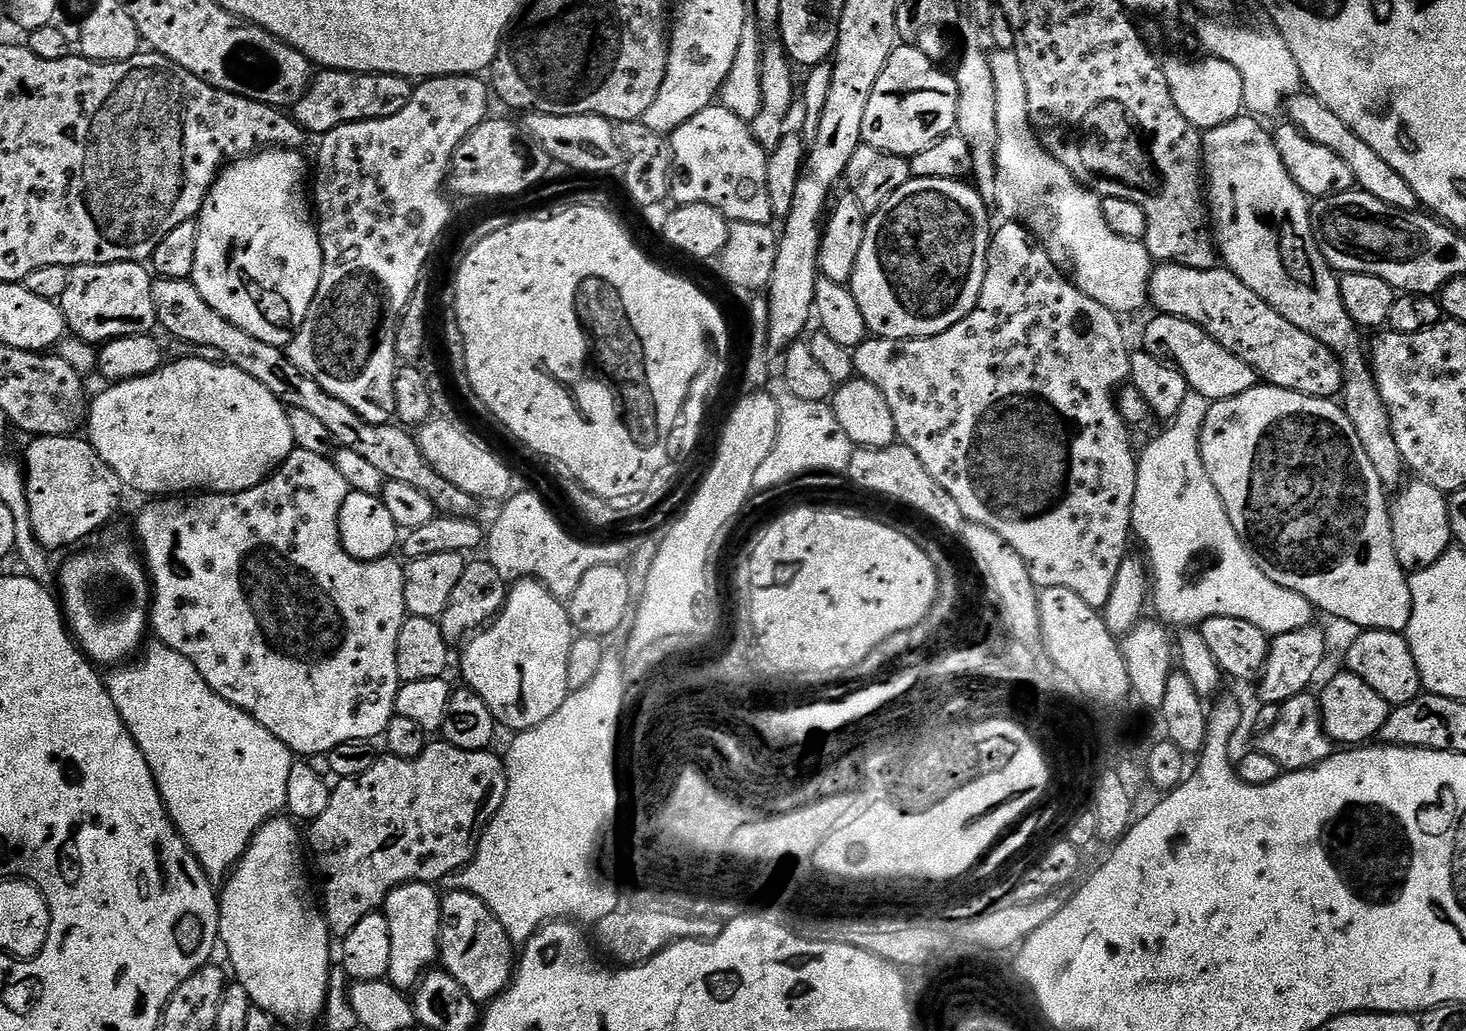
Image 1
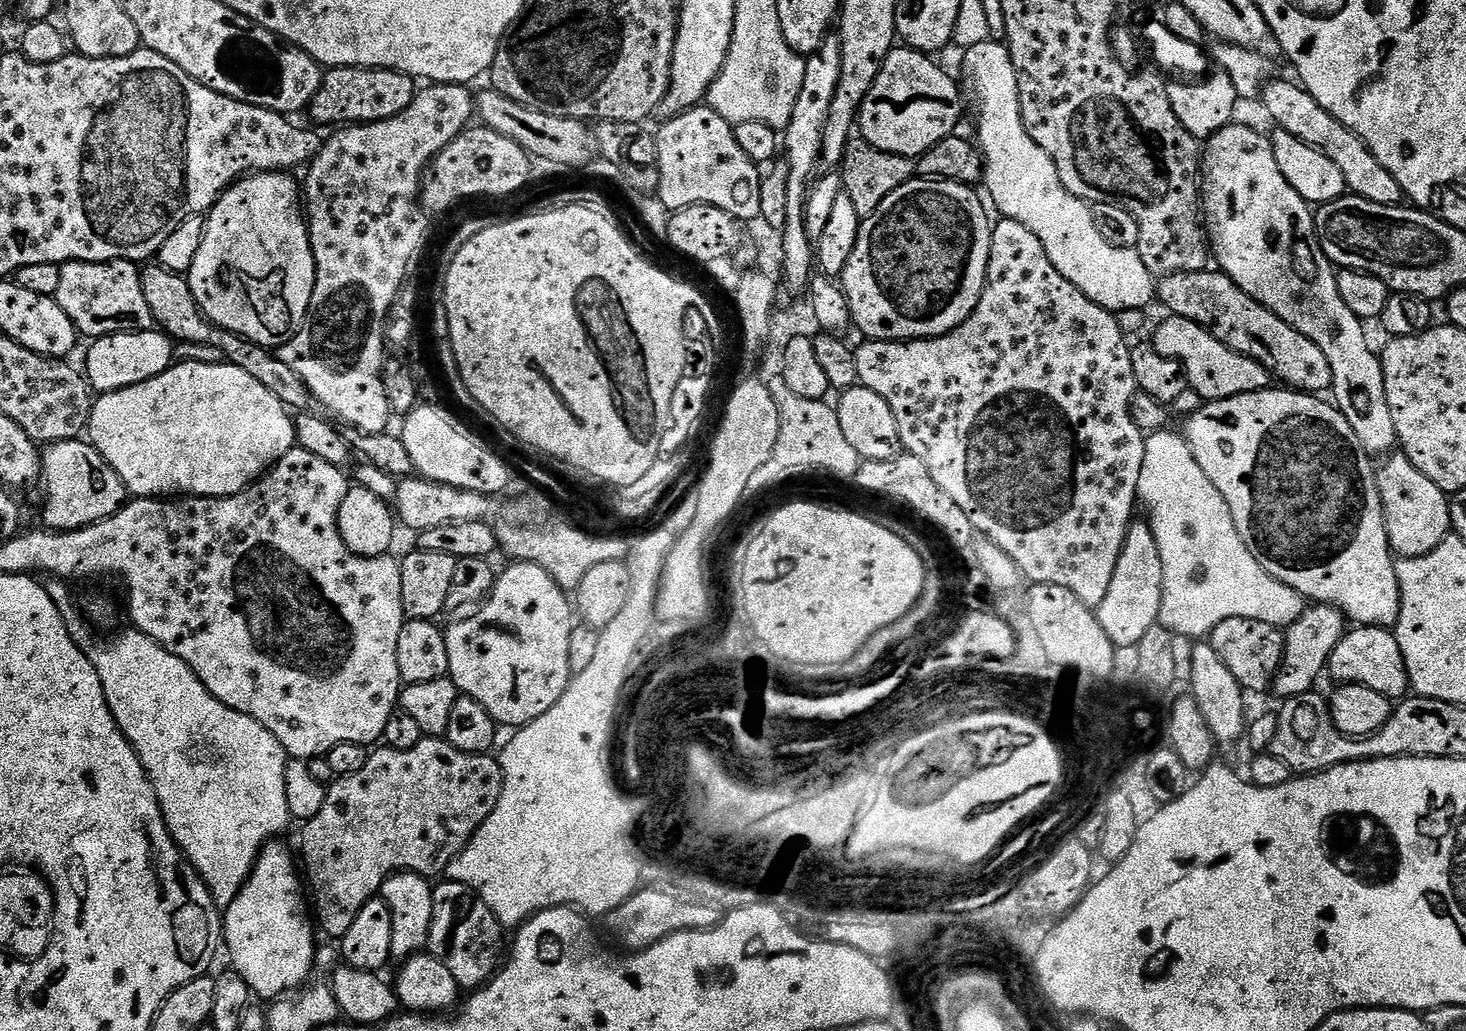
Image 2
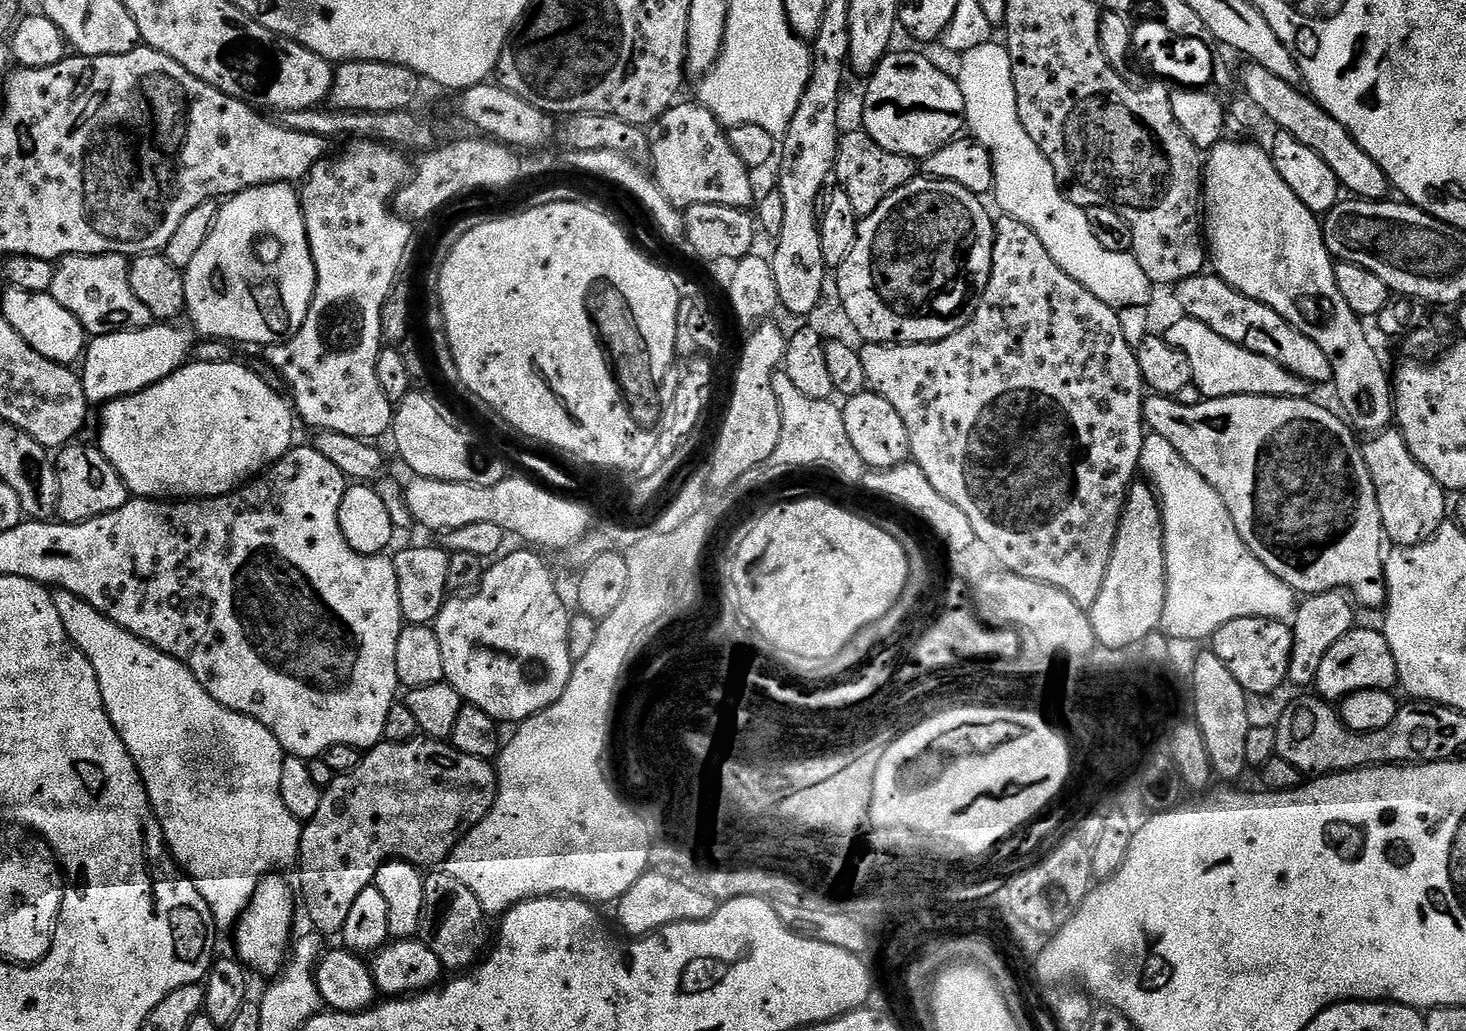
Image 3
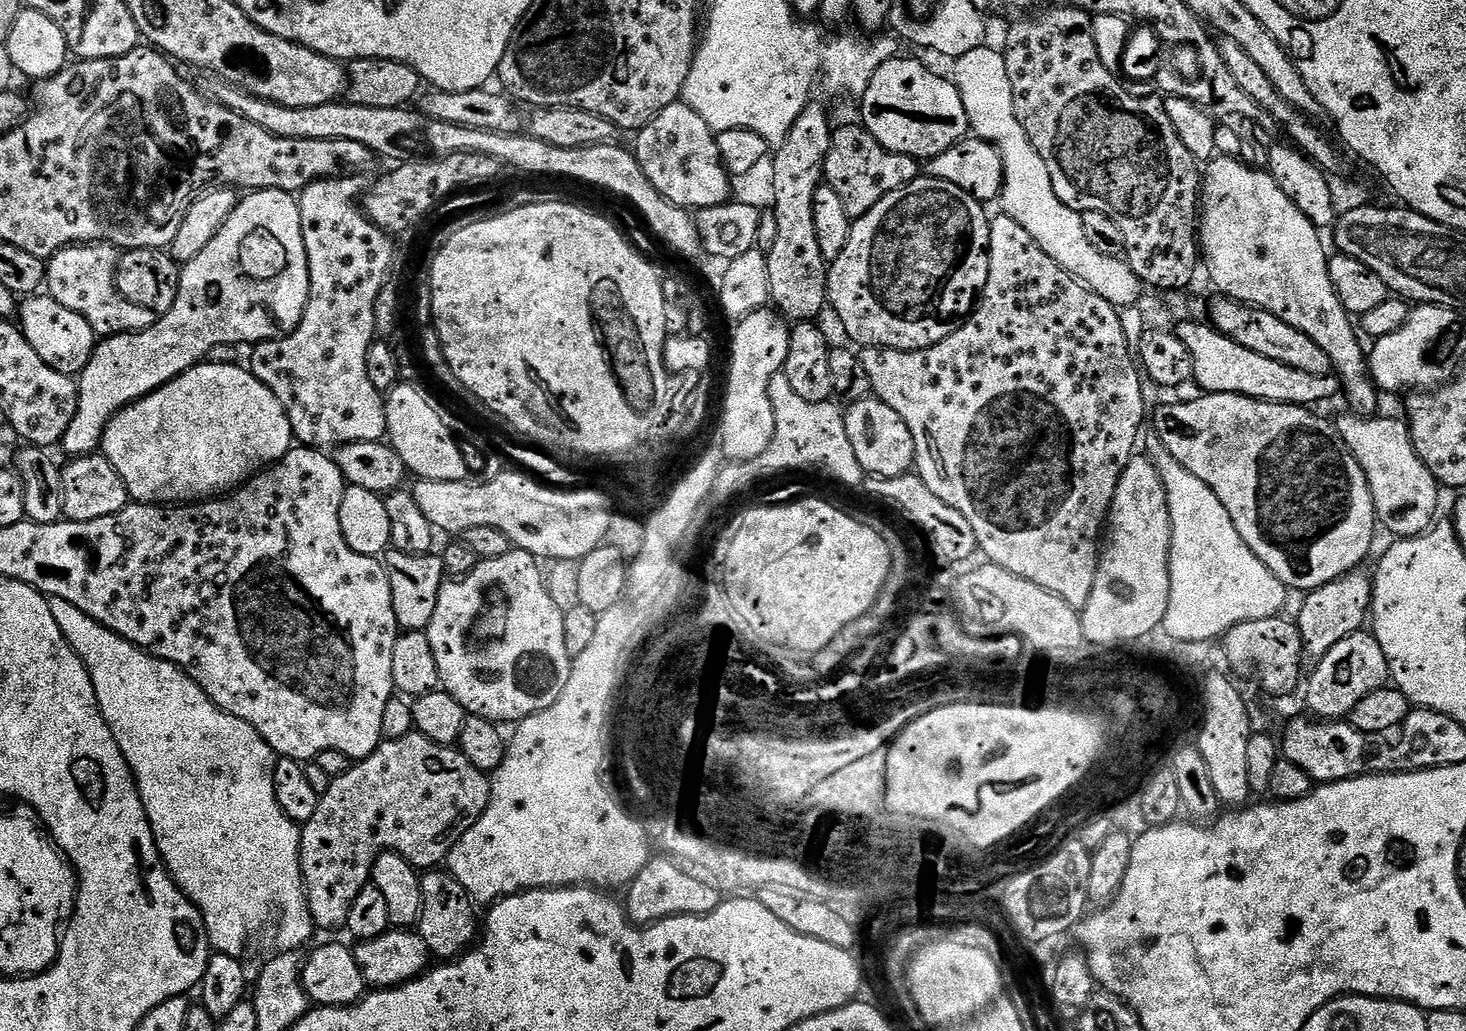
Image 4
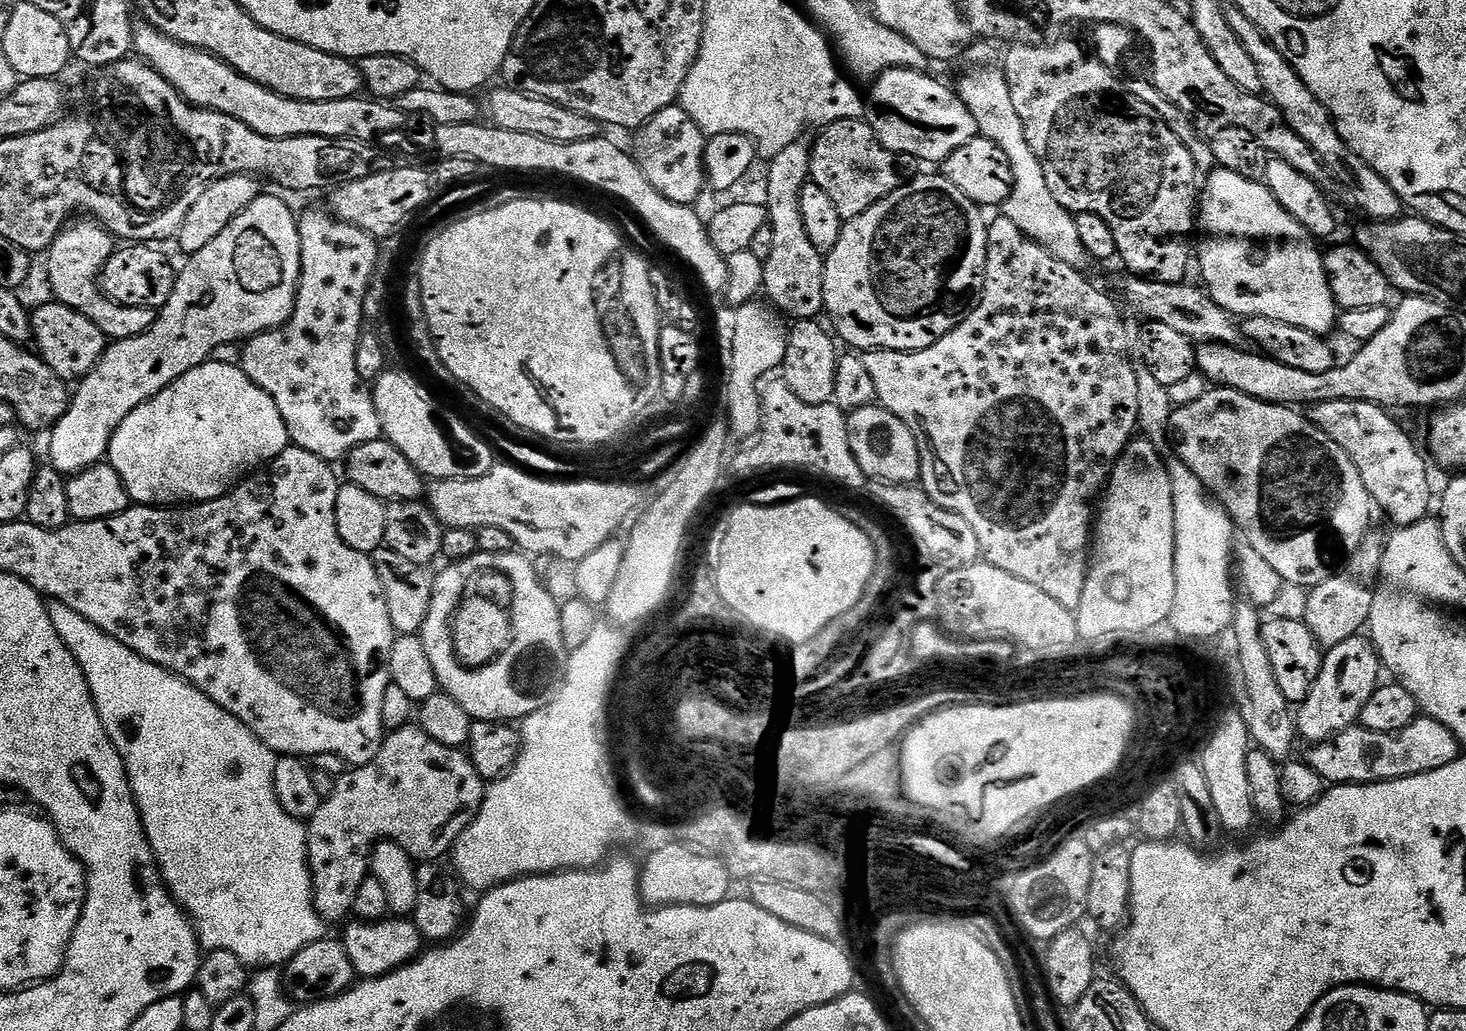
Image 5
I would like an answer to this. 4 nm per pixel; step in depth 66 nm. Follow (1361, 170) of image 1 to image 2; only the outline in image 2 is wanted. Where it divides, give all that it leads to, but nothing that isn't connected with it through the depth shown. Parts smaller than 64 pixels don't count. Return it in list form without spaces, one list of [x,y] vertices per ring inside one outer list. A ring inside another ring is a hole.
[[[1269,79],[1262,93],[1264,108],[1268,111],[1268,116],[1273,120],[1276,128],[1286,130],[1286,134],[1294,134],[1294,138],[1306,142],[1306,146],[1314,146],[1314,150],[1322,150],[1322,154],[1326,154],[1326,158],[1330,158],[1330,162],[1335,162],[1338,170],[1342,170],[1342,178],[1346,178],[1346,186],[1351,195],[1361,196],[1370,202],[1378,202],[1378,206],[1400,206],[1405,203],[1404,191],[1402,186],[1398,186],[1398,182],[1394,182],[1394,174],[1390,174],[1390,170],[1386,170],[1386,166],[1382,166],[1378,162],[1378,158],[1374,158],[1374,154],[1370,154],[1368,147],[1349,128],[1342,126],[1342,122],[1338,122],[1338,118],[1334,118],[1326,110],[1322,110],[1322,106],[1318,106],[1318,102],[1314,102],[1314,98],[1299,83],[1291,84],[1288,80],[1276,79]]]

